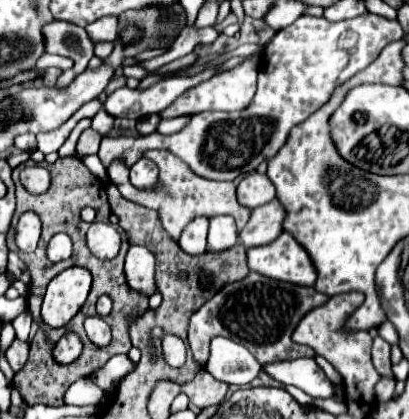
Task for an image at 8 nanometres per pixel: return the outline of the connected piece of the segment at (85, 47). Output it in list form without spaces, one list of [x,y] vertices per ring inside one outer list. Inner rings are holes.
[[[50,21],[42,27],[42,37],[44,37],[44,47],[48,53],[70,57],[74,61],[74,67],[68,73],[62,73],[58,77],[56,87],[66,87],[74,81],[76,75],[80,75],[86,67],[88,61],[94,55],[94,41],[88,37],[86,29],[76,27],[68,21]]]

